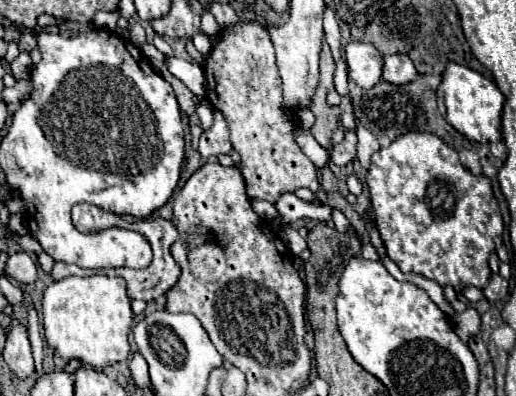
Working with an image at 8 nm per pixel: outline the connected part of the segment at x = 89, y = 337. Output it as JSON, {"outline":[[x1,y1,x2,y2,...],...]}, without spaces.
{"outline":[[119,276,65,278,45,288,43,324,47,344,61,358,75,358,93,368,123,362,129,356,129,328,133,310,125,292,125,280]]}

